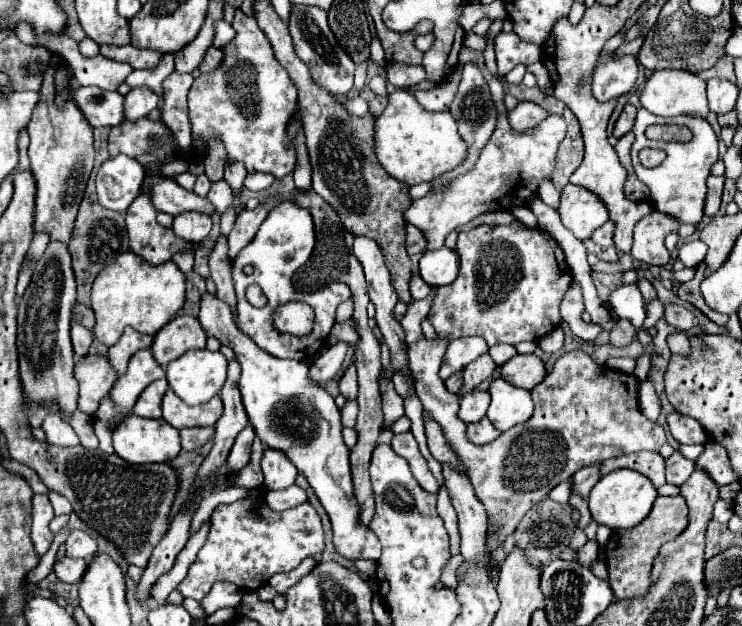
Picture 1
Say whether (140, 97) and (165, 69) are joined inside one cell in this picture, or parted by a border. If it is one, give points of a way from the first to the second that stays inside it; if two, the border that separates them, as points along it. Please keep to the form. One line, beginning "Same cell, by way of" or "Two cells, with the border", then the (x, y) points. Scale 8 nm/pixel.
Two cells, with the border (132, 89), (139, 86), (144, 86), (147, 88), (151, 88), (151, 90), (154, 90), (155, 94), (157, 94), (158, 96), (157, 107)

